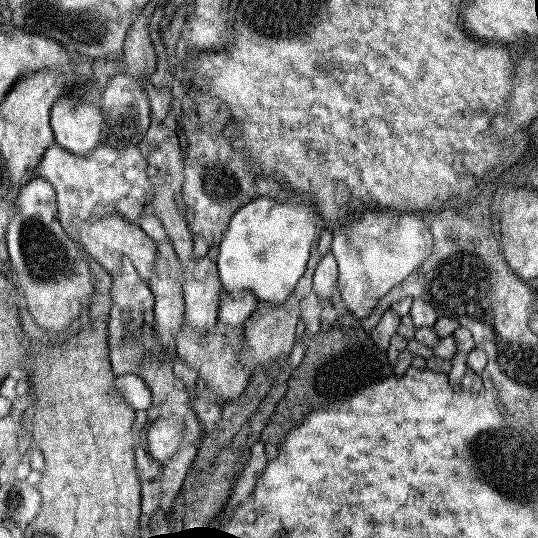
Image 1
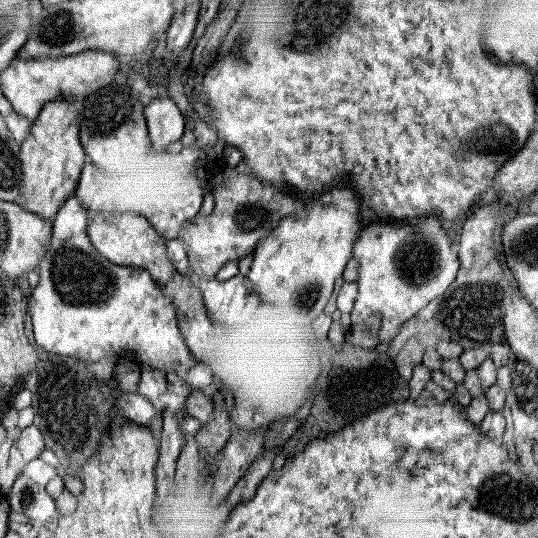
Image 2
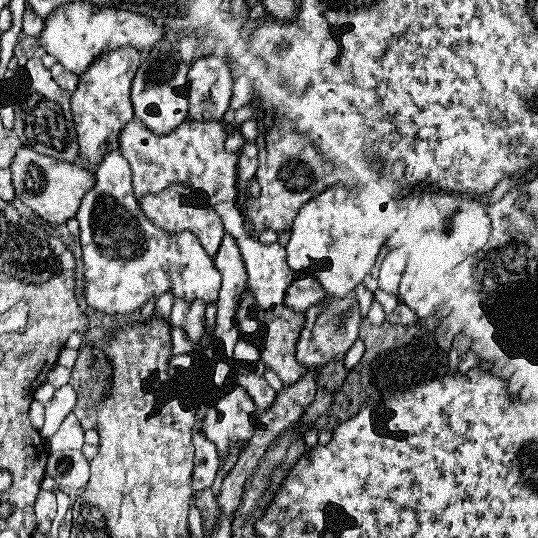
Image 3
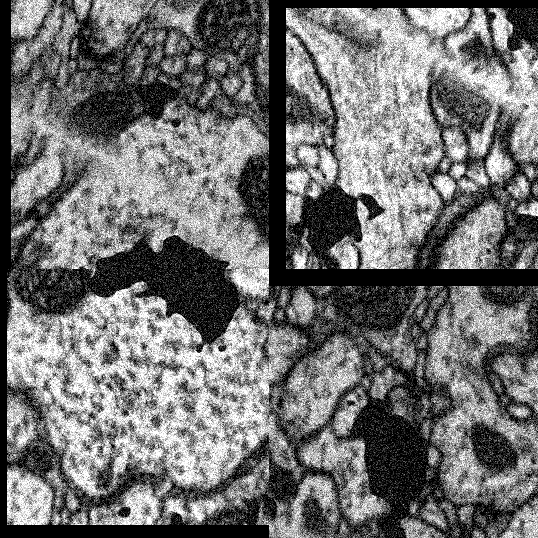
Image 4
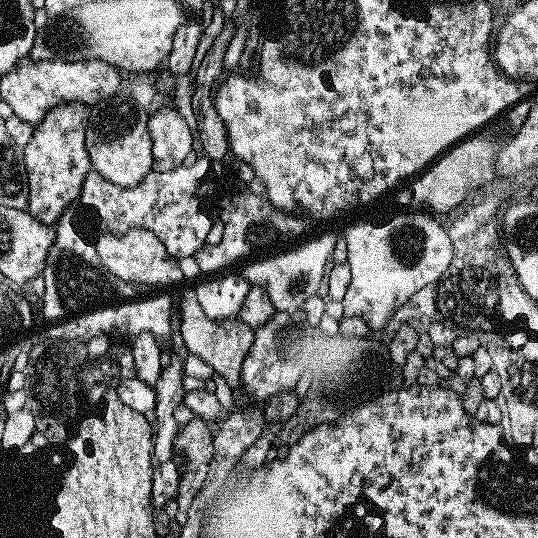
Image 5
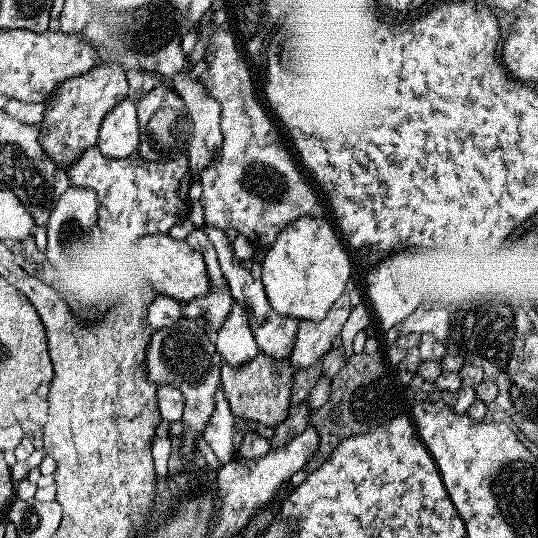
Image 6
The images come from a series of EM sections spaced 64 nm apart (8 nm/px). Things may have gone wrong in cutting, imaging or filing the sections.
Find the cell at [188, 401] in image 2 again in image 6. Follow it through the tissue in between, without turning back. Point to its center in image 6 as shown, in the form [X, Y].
[254, 447]

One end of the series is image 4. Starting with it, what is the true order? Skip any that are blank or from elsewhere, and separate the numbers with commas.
4, 6, 1, 3, 5, 2

